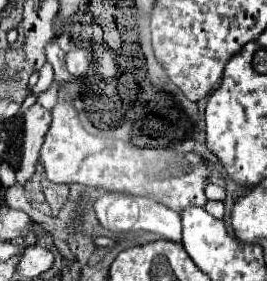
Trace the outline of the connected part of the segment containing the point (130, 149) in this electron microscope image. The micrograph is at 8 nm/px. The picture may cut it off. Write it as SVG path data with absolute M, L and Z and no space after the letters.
M73 81L59 91L59 99L53 109L53 123L41 147L41 163L49 181L81 183L105 191L123 191L131 195L151 197L175 211L187 209L191 205L203 207L207 203L203 189L209 183L209 173L199 155L193 151L183 153L177 149L139 149L133 143L89 135L81 127L75 107L69 103L71 97L79 95L79 91L79 81Z

